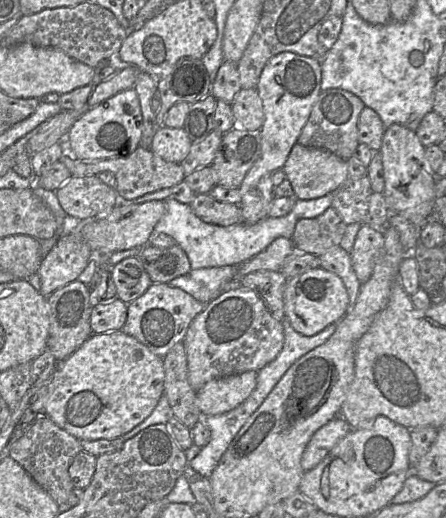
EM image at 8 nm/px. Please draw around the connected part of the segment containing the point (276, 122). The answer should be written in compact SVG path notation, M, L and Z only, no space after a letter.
M293 52L273 56L262 70L257 85L265 116L261 132L261 154L239 187L242 223L252 225L268 216L275 197L272 174L283 170L293 146L306 125L321 90L322 68L314 58Z

